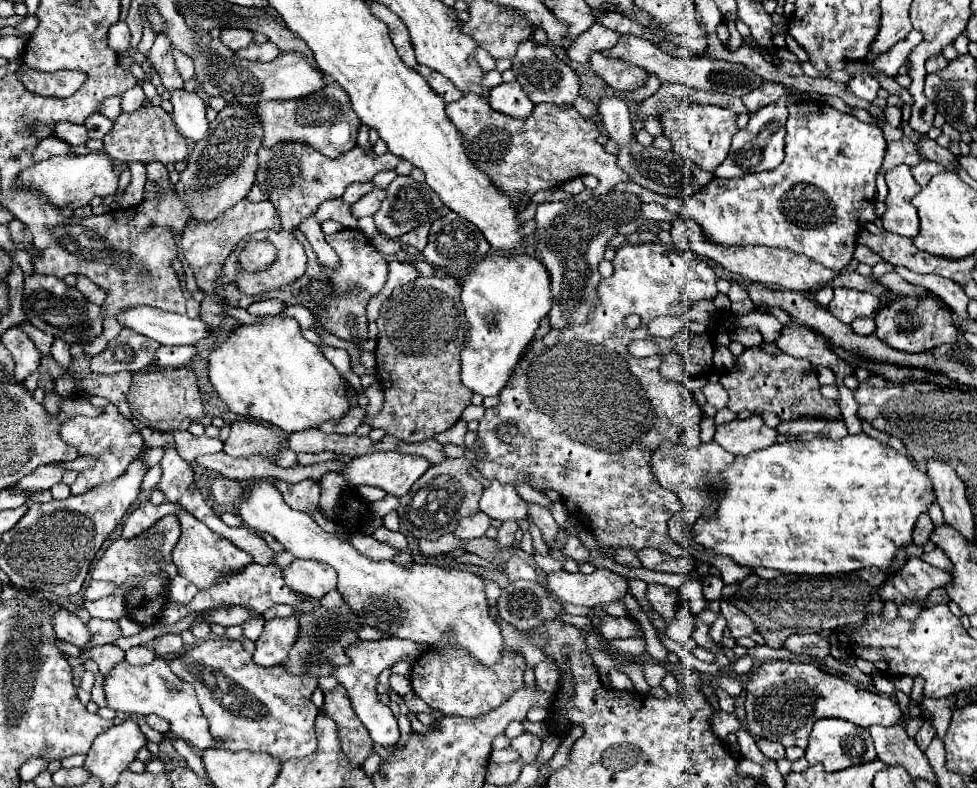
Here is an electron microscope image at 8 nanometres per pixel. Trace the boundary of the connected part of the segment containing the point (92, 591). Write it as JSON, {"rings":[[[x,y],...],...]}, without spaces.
{"rings":[[[90,580],[90,584],[84,590],[84,598],[86,600],[96,600],[96,598],[102,598],[102,596],[112,594],[114,590],[116,590],[116,584],[112,584],[112,582],[96,582],[96,580]]]}

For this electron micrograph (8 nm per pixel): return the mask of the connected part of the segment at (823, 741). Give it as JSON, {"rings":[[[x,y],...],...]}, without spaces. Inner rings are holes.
{"rings":[[[830,718],[814,722],[814,730],[810,734],[810,742],[806,748],[806,760],[810,762],[810,766],[822,764],[826,772],[838,772],[854,764],[870,762],[874,758],[876,758],[874,744],[866,728],[858,728],[856,724],[850,724],[846,720],[830,720]]]}

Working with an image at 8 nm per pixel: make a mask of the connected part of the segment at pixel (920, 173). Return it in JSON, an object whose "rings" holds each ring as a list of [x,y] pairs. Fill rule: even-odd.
{"rings":[[[924,160],[922,164],[918,164],[918,166],[912,168],[912,176],[914,176],[914,180],[916,180],[920,186],[926,186],[928,180],[930,180],[934,174],[940,174],[942,170],[944,170],[944,166],[936,164],[936,162],[930,162],[930,160]]]}

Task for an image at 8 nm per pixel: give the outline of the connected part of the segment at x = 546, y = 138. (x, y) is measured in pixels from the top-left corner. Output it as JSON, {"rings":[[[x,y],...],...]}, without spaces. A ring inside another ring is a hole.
{"rings":[[[464,94],[458,102],[446,106],[446,114],[464,138],[466,156],[500,192],[510,196],[516,212],[524,212],[528,200],[538,190],[556,188],[576,176],[596,176],[602,194],[610,192],[620,182],[630,182],[630,176],[618,168],[616,154],[608,154],[604,146],[596,142],[600,136],[598,124],[592,118],[580,116],[572,106],[536,104],[530,118],[518,120],[492,110],[478,96]]]}

